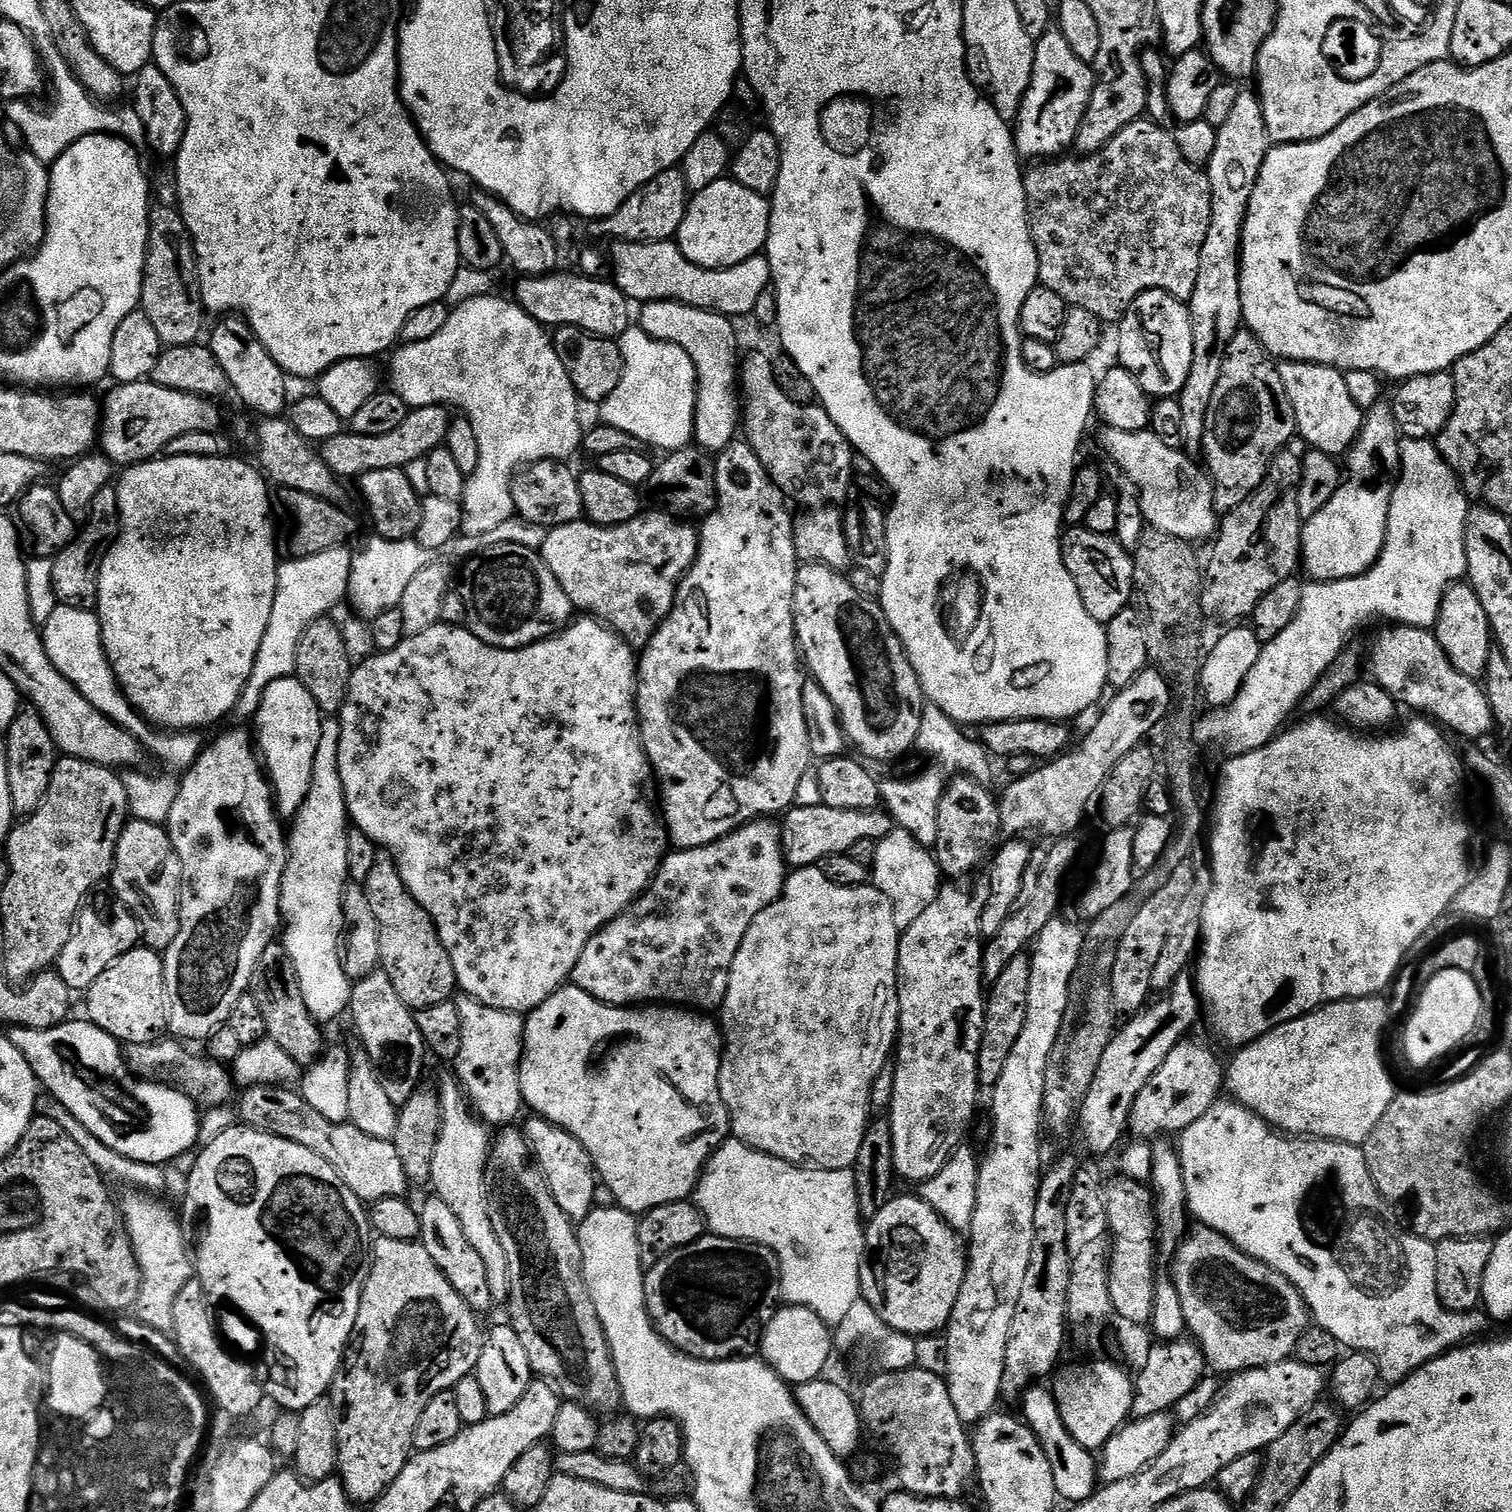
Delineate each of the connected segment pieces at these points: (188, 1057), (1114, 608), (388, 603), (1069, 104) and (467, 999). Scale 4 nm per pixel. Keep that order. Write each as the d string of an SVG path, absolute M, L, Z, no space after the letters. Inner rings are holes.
M161 1038L153 1044L130 1044L126 1048L128 1070L142 1080L152 1080L155 1084L168 1084L179 1088L201 1109L227 1105L234 1091L233 1073L225 1065L210 1060L203 1055L195 1056L183 1048L185 1045L176 1038Z
M1073 525L1061 535L1060 549L1063 552L1063 564L1078 587L1082 604L1090 618L1107 625L1129 607L1135 589L1133 560L1131 553L1117 542L1115 535L1096 534L1083 525Z
M377 536L370 538L360 552L355 551L352 555L346 597L353 610L366 622L371 622L378 614L390 608L399 607L406 586L420 569L424 569L434 558L433 553L414 538L407 540L390 540Z
M1049 30L1035 41L1034 70L1024 95L1020 112L1014 121L1016 151L1021 157L1056 158L1076 143L1080 124L1088 112L1094 87L1094 72L1070 50L1059 30Z
M472 996L455 997L458 1015L462 1017L462 1050L454 1061L454 1075L460 1081L475 1115L489 1126L512 1126L520 1111L525 1111L520 1085L520 1059L524 1053L524 1021L519 1012L494 1010Z

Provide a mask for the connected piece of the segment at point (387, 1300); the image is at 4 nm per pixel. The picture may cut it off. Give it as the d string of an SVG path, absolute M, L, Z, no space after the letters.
M376 1238L372 1241L372 1265L368 1271L368 1277L362 1290L360 1299L360 1309L358 1318L354 1322L351 1343L344 1354L343 1361L340 1365L340 1371L335 1380L332 1382L330 1389L330 1399L332 1409L336 1415L336 1437L338 1438L338 1462L336 1470L338 1479L343 1484L346 1494L351 1498L354 1504L361 1506L371 1506L384 1495L384 1491L402 1474L409 1456L413 1455L414 1449L414 1430L418 1430L418 1418L422 1418L422 1410L430 1403L430 1398L434 1398L440 1392L451 1392L453 1386L462 1382L462 1378L473 1375L476 1370L476 1363L480 1357L480 1351L484 1345L485 1333L480 1332L481 1317L472 1311L469 1304L464 1301L462 1294L450 1286L446 1274L438 1270L434 1258L426 1254L426 1246L423 1242L411 1240L410 1242L398 1242L394 1238Z

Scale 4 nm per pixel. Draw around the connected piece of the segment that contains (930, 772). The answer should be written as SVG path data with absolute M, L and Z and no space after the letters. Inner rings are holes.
M927 703L923 710L916 748L918 752L930 754L932 764L920 774L910 778L883 779L880 797L895 825L904 828L913 839L927 848L935 847L937 842L938 802L947 788L947 783L955 775L969 774L980 783L989 783L991 772L984 766L976 766L976 755L981 755L982 746L977 739L968 738L956 721L949 718L936 704Z

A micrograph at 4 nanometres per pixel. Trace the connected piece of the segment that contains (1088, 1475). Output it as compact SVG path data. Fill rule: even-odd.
M1032 1386L1024 1392L1020 1406L1021 1415L1033 1434L1040 1440L1040 1445L1046 1451L1046 1458L1050 1462L1050 1470L1054 1470L1054 1486L1057 1497L1061 1501L1068 1500L1069 1505L1081 1504L1089 1500L1096 1491L1099 1481L1098 1462L1095 1455L1080 1446L1070 1432L1066 1430L1054 1400L1053 1393L1046 1387Z

